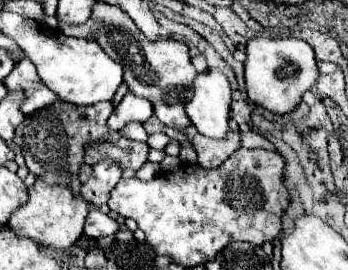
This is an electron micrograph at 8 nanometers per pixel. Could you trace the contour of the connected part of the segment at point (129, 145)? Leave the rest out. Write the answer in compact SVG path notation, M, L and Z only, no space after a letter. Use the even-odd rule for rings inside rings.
M121 137L117 143L93 143L93 147L85 151L85 163L95 165L101 159L113 159L123 169L139 169L147 161L147 151L147 143Z

